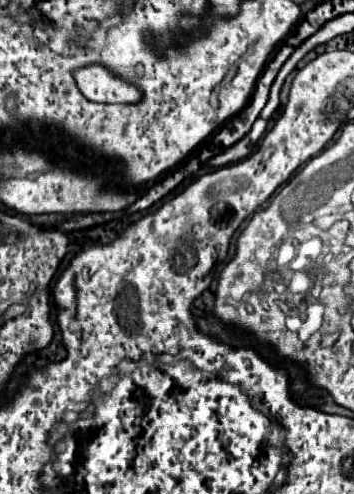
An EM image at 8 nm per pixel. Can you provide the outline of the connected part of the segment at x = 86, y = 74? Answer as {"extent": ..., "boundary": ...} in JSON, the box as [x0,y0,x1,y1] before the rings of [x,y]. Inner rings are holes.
{"extent":[75,65,141,103],"boundary":[[[89,65],[79,71],[75,71],[75,81],[79,85],[79,91],[89,99],[97,103],[135,103],[141,99],[141,93],[115,77],[111,71],[107,71],[103,65]]]}

